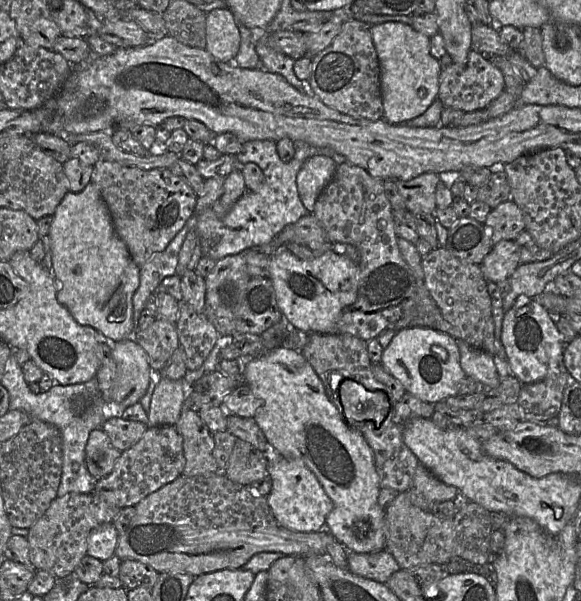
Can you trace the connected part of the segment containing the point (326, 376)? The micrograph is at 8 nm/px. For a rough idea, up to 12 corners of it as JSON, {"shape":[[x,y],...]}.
{"shape":[[311,333],[301,353],[326,395],[353,428],[348,419],[339,384],[348,378],[369,391],[374,377],[367,342],[348,334]]}

